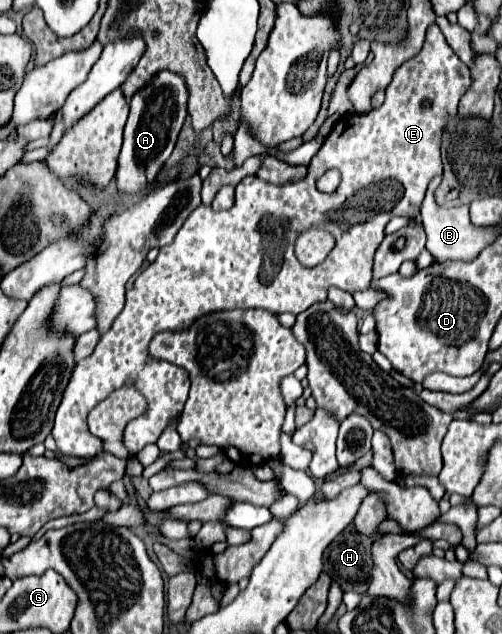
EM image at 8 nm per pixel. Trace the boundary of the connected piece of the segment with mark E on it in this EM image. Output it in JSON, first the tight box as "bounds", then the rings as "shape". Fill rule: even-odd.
{"bounds":[51,24,471,458],"shape":[[[431,24],[431,28],[427,28],[421,52],[395,70],[393,80],[387,86],[385,102],[367,114],[353,112],[341,116],[333,126],[333,134],[325,138],[319,152],[311,158],[309,172],[299,184],[275,186],[259,180],[257,176],[245,176],[235,188],[235,204],[229,210],[213,212],[211,206],[203,204],[195,208],[189,214],[189,218],[183,222],[173,244],[163,246],[159,250],[157,260],[151,262],[147,268],[143,268],[137,280],[133,282],[133,288],[127,290],[125,308],[115,318],[111,330],[101,336],[93,354],[87,356],[85,360],[79,360],[77,366],[73,368],[71,380],[57,408],[55,426],[51,432],[57,442],[57,450],[75,458],[97,456],[99,452],[103,452],[103,440],[93,436],[87,428],[87,414],[113,390],[123,386],[137,388],[137,392],[141,392],[143,398],[147,400],[147,410],[135,420],[131,420],[123,430],[123,444],[131,454],[141,452],[143,446],[149,442],[157,442],[169,420],[181,414],[189,392],[189,374],[175,364],[167,360],[155,360],[149,354],[149,342],[157,332],[163,330],[183,332],[199,316],[217,310],[263,308],[275,314],[281,312],[299,314],[307,310],[311,304],[323,302],[327,298],[329,286],[337,286],[351,294],[369,288],[373,252],[385,236],[387,222],[395,216],[417,218],[429,182],[435,176],[443,174],[441,138],[449,122],[457,116],[457,104],[469,86],[471,86],[471,68],[463,64],[451,48],[447,48],[447,40],[443,40],[443,32],[439,32],[439,26]],[[425,98],[431,100],[431,108],[421,106]],[[329,168],[337,168],[341,172],[341,184],[335,192],[323,194],[317,190],[317,180]],[[307,228],[321,228],[335,236],[335,246],[329,252],[329,256],[313,268],[303,266],[295,256],[295,240]]]}

